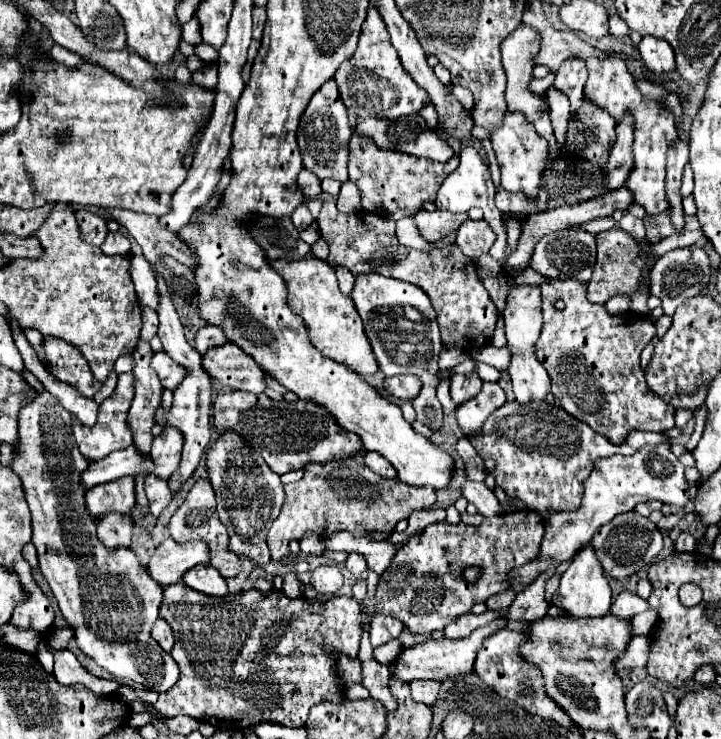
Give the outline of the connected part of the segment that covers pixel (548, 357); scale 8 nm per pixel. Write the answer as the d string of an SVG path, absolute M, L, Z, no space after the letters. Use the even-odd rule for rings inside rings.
M548 278L538 288L542 292L542 332L536 342L536 356L552 380L552 394L560 400L560 406L616 444L622 442L630 430L664 432L674 428L674 408L646 386L644 370L640 368L640 352L656 336L654 322L634 312L618 316L608 314L604 306L588 302L582 282ZM558 300L564 302L564 310L556 308Z

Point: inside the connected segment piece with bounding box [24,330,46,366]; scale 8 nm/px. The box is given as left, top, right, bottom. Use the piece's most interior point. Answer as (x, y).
(35, 338)

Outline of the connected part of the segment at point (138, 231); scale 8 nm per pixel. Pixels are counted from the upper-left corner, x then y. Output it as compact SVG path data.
M106 208L110 220L116 220L120 226L128 230L128 234L140 244L142 254L154 264L160 254L168 254L176 258L178 262L186 264L188 268L196 268L196 260L190 254L188 246L178 240L178 236L164 226L160 226L158 218L140 214L140 212L130 212L130 210L118 210L118 208Z

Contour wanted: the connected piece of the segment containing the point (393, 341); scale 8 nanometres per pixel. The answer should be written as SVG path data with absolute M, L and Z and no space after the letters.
M362 274L356 278L352 300L356 304L358 314L362 316L366 336L374 346L374 354L384 376L416 374L422 380L422 392L412 400L416 418L430 430L438 432L444 422L442 406L436 400L438 354L442 350L442 340L434 308L430 306L430 300L426 298L424 290L414 284L392 280L380 274Z

